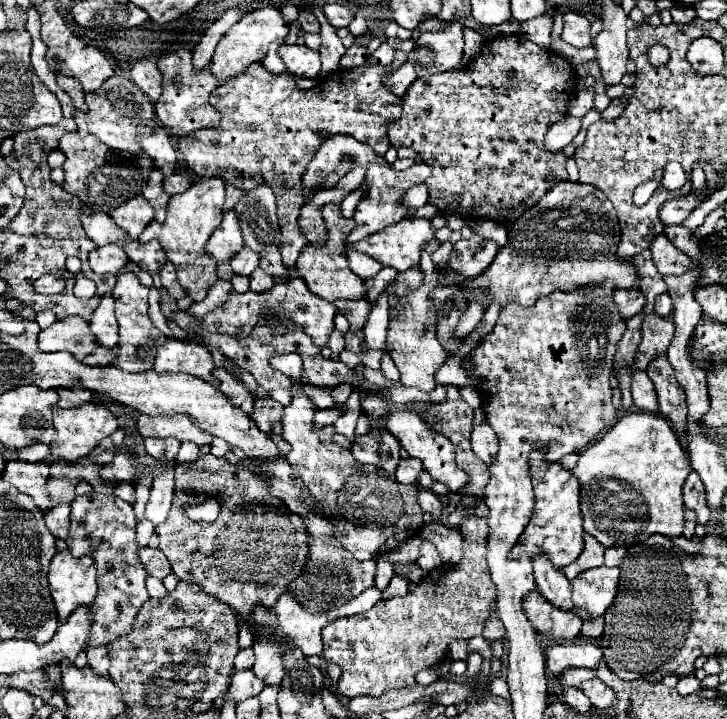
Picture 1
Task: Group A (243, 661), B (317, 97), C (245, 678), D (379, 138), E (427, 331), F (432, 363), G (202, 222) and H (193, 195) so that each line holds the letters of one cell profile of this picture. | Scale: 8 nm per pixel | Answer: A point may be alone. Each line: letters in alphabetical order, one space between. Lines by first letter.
A
B D
C
E F
G H

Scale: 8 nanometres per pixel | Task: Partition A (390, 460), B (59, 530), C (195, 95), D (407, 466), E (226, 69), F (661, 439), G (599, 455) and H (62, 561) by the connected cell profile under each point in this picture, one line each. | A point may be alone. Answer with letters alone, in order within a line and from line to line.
A
B
C
D
E
F G
H

